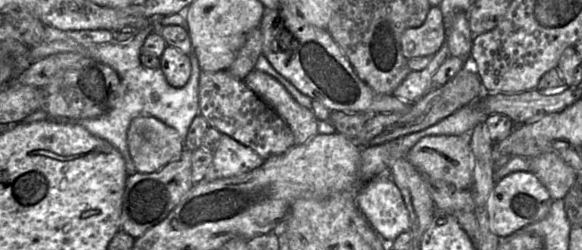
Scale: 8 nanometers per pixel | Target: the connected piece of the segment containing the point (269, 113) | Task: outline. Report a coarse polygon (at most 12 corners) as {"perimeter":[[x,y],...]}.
{"perimeter":[[228,71],[200,72],[199,115],[262,159],[287,123]]}

